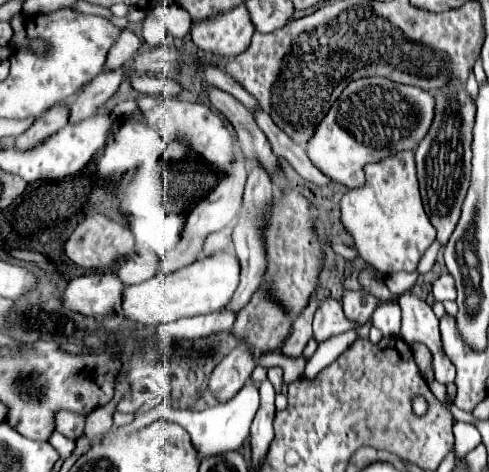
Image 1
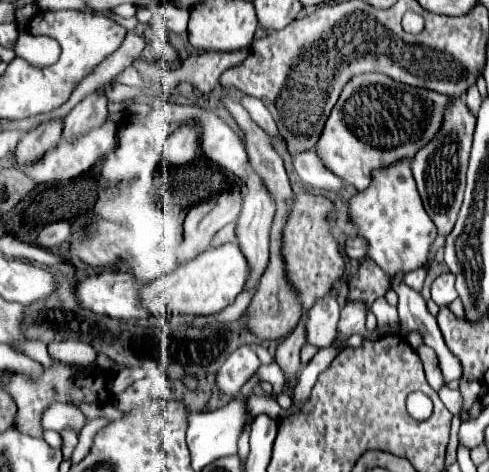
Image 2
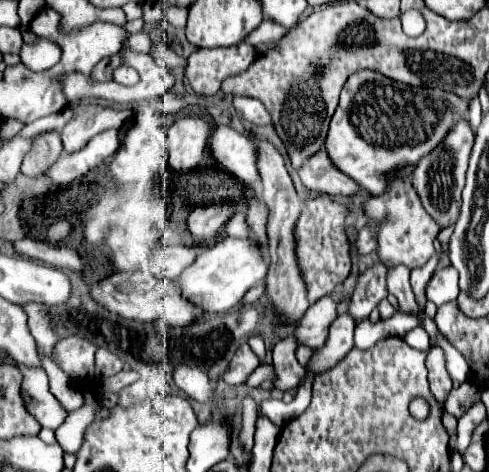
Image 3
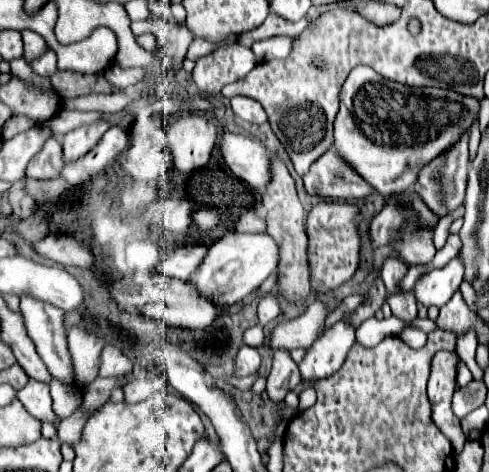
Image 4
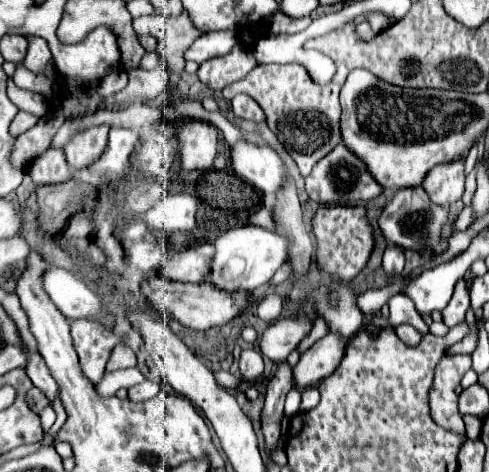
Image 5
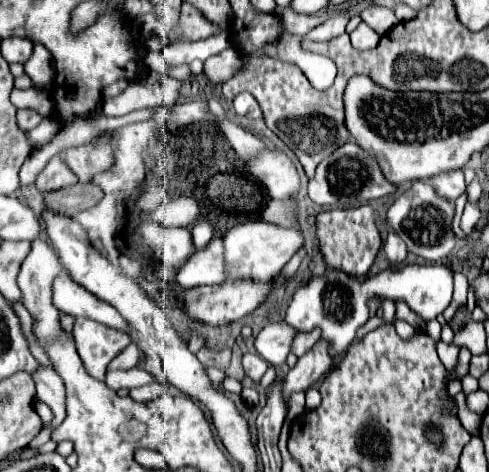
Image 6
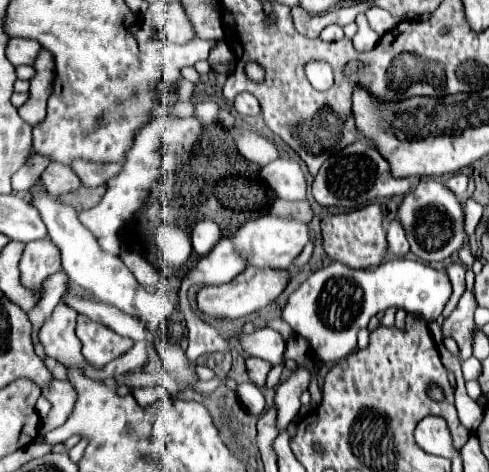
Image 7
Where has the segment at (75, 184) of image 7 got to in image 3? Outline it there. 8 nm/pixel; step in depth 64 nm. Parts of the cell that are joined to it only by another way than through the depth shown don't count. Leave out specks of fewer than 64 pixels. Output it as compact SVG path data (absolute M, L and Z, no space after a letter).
M58 132L42 134L34 140L34 148L24 158L22 172L26 176L42 176L60 158L60 154L62 154L60 134Z

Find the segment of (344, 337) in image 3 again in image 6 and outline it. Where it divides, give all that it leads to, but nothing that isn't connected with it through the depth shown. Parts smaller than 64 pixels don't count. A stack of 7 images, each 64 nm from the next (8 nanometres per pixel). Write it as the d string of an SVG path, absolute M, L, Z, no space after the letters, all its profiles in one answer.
M316 342L302 358L298 358L298 364L288 372L288 376L284 378L284 386L282 386L282 396L286 402L286 410L288 400L294 392L306 392L312 384L316 384L320 380L320 376L324 372L328 372L328 368L332 366L332 358L328 356L328 344Z

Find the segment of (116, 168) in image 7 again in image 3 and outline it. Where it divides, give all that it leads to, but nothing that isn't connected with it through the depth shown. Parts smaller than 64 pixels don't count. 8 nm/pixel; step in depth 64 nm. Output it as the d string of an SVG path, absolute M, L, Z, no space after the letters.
M80 106L74 110L76 116L62 130L62 144L66 154L74 154L88 144L98 132L108 128L120 128L128 120L126 112L116 112L100 106Z

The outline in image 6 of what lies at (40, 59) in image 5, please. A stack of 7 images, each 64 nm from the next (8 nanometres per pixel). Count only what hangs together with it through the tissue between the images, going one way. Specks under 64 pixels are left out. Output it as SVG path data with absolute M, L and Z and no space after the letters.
M34 44L34 54L32 60L28 64L24 64L26 74L32 78L34 88L46 92L46 86L52 82L54 78L54 66L52 66L52 54L42 46L42 44Z

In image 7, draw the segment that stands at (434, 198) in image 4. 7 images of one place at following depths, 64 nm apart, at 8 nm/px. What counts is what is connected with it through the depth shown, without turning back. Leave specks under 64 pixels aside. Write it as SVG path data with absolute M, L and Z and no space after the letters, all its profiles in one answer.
M456 174L456 176L446 178L444 184L448 184L448 188L452 188L452 192L456 192L456 196L462 196L462 192L466 192L466 188L468 188L468 176Z

